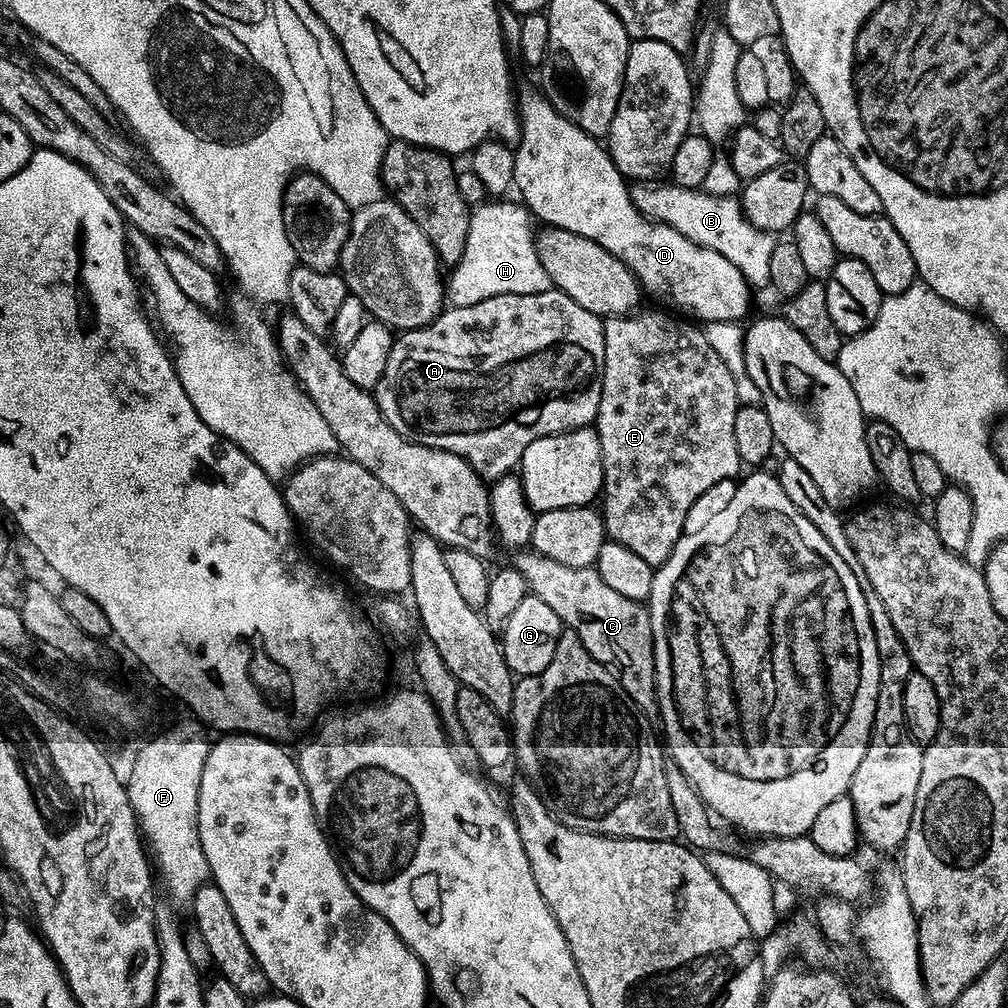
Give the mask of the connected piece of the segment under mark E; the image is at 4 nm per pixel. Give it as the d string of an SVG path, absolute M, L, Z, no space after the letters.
M636 310L623 316L609 316L604 320L604 377L602 378L602 398L594 421L594 429L601 440L601 458L604 467L602 515L607 539L626 546L626 550L634 550L634 554L639 554L644 561L650 562L653 566L659 566L668 561L678 538L685 534L684 523L687 522L688 511L695 506L696 499L706 495L711 488L718 487L723 480L735 481L741 475L742 463L734 442L734 416L738 401L734 374L730 374L730 366L726 366L726 362L718 358L714 346L710 346L703 327L697 326L691 319L681 318L676 314L667 316L664 312L640 311Z

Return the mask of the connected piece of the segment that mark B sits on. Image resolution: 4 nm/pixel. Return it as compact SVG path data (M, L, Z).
M631 181L628 193L636 209L647 220L670 226L678 230L678 234L690 238L690 242L722 254L722 258L729 260L747 278L753 289L767 289L771 278L770 256L778 243L777 237L754 227L735 195L715 196L698 188L683 188L671 182L665 184L665 188L656 188L660 186L652 182Z

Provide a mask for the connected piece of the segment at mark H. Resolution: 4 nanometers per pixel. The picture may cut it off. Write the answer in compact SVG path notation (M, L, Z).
M504 198L499 202L478 203L471 209L466 250L459 264L451 269L452 280L450 276L446 284L446 300L451 307L474 306L474 302L482 302L498 294L538 294L547 292L553 287L546 270L542 270L542 262L536 253L535 243L531 239L516 240L516 220L529 219L530 213L523 203L515 203L511 204L508 198Z

